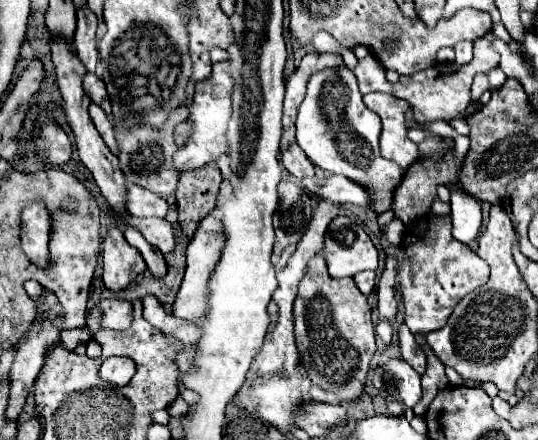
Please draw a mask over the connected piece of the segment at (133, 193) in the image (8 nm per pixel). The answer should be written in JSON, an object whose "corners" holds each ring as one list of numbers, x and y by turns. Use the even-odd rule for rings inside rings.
{"corners":[[127,184,127,196,125,196,125,208,133,216,159,216,165,218,169,212,167,200,153,194,147,188,141,188,137,184]]}

